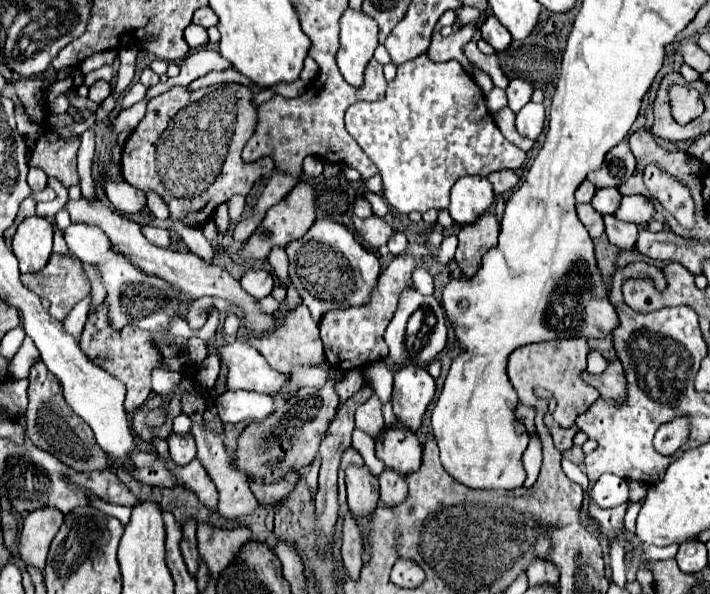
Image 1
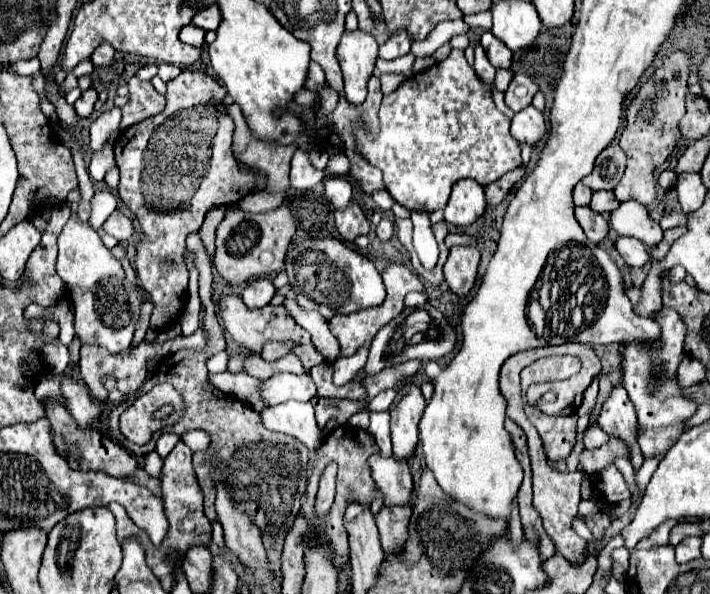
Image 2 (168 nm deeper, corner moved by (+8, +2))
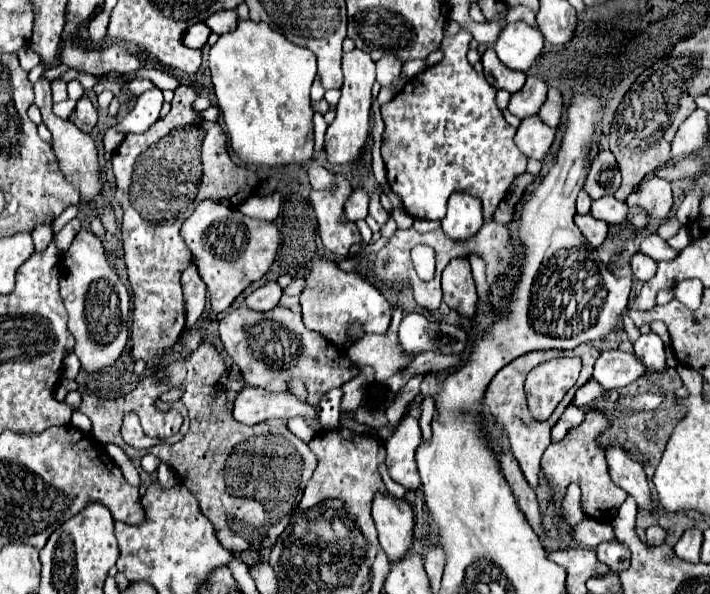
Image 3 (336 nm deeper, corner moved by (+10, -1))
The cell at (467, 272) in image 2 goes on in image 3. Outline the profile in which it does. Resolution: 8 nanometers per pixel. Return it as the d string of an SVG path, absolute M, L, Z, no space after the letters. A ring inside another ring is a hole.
M453 258L443 270L443 300L449 308L457 310L463 316L475 314L477 290L471 276L469 260Z

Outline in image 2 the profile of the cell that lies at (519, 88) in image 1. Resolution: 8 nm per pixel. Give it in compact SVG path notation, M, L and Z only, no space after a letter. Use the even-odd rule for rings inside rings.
M515 73L511 85L505 93L505 103L517 113L517 111L525 109L527 105L531 105L531 99L537 91L539 91L539 85L535 85L527 75Z

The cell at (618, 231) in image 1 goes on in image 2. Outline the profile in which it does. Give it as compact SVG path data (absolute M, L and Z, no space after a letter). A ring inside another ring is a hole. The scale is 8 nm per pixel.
M619 237L615 247L629 267L643 267L649 261L649 249L641 241L635 241L631 237Z

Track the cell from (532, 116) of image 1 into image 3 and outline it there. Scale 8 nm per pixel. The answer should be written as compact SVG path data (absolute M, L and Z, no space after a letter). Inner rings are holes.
M529 116L521 120L521 126L517 128L517 134L515 134L517 148L527 158L535 158L535 160L543 160L553 140L555 140L555 128L547 126L539 116L533 116L533 118Z

